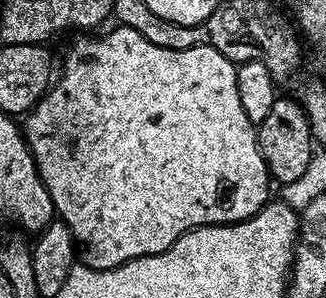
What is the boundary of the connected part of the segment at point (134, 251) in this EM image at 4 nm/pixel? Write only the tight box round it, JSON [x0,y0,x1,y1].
[23,24,271,270]

